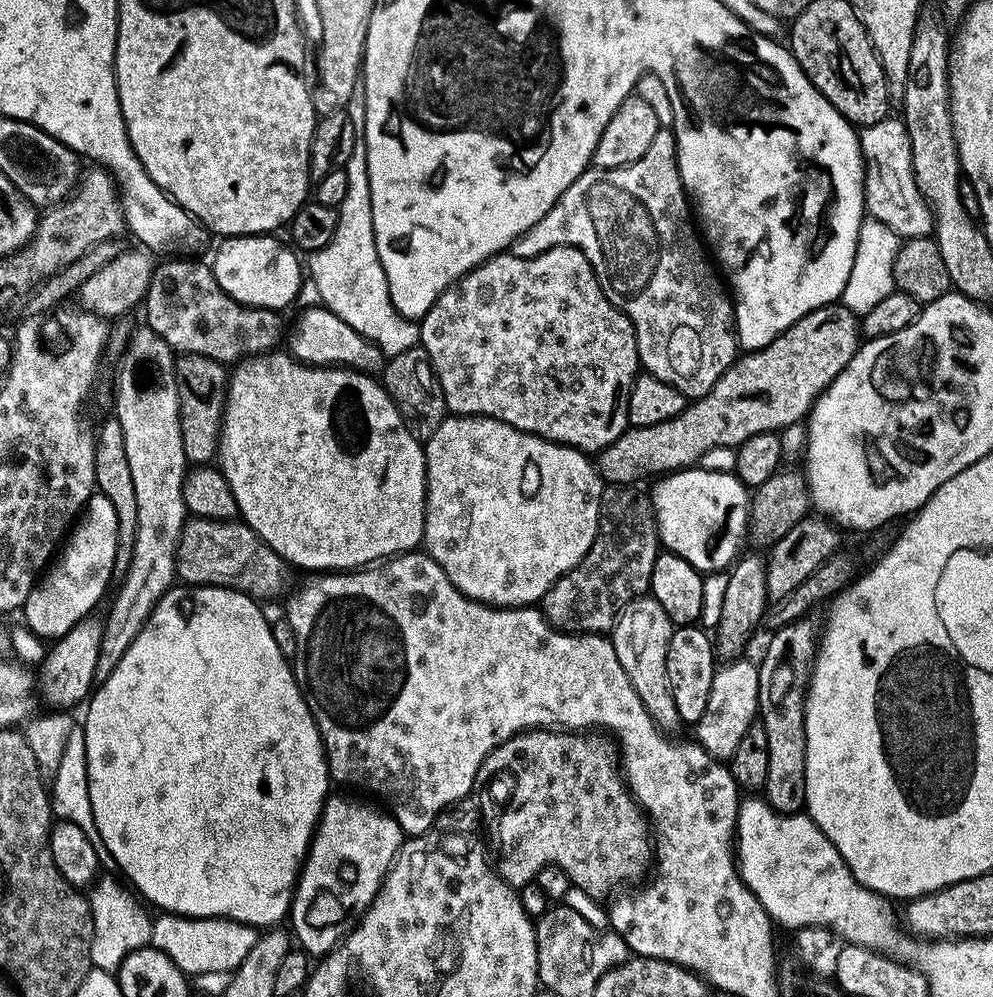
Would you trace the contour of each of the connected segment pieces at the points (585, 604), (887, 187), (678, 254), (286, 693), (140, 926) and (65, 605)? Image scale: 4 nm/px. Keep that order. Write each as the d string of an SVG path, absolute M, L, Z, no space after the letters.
M608 484L600 499L600 529L586 555L544 595L542 611L553 628L577 634L608 634L628 603L650 592L650 574L662 545L651 495L636 484Z
M885 118L877 124L867 125L859 133L860 152L866 161L864 166L864 207L871 219L890 226L897 236L933 235L932 211L918 190L918 182L912 173L910 134L903 119Z
M675 131L654 134L650 150L638 162L617 168L589 167L530 230L512 243L510 252L518 258L534 258L559 244L586 254L608 301L628 315L634 326L640 363L647 375L674 386L685 398L695 398L705 396L738 358L734 301L690 215L690 201L684 195L676 165Z
M215 584L173 586L163 592L157 598L148 621L130 642L126 654L122 654L122 662L118 662L110 678L103 680L91 693L86 704L88 717L83 718L82 725L95 835L98 840L100 836L102 848L104 843L103 851L108 851L113 862L124 871L123 879L144 900L146 898L150 903L157 904L158 909L165 913L187 917L227 917L252 925L257 930L267 930L279 925L279 920L289 915L300 865L308 855L308 843L312 841L316 822L330 795L330 777L324 743L308 703L300 692L293 665L278 650L270 620L264 617L263 610L256 604L259 603L246 592Z
M99 877L88 894L94 922L90 946L91 962L93 967L113 974L120 968L126 954L151 943L153 923L151 915L148 916L138 904L139 899L118 878L117 880Z
M94 494L84 505L83 515L75 521L62 551L26 598L22 615L28 629L45 641L52 642L85 619L91 613L88 611L103 598L108 580L113 579L112 567L117 546L118 514L114 514L110 498Z

